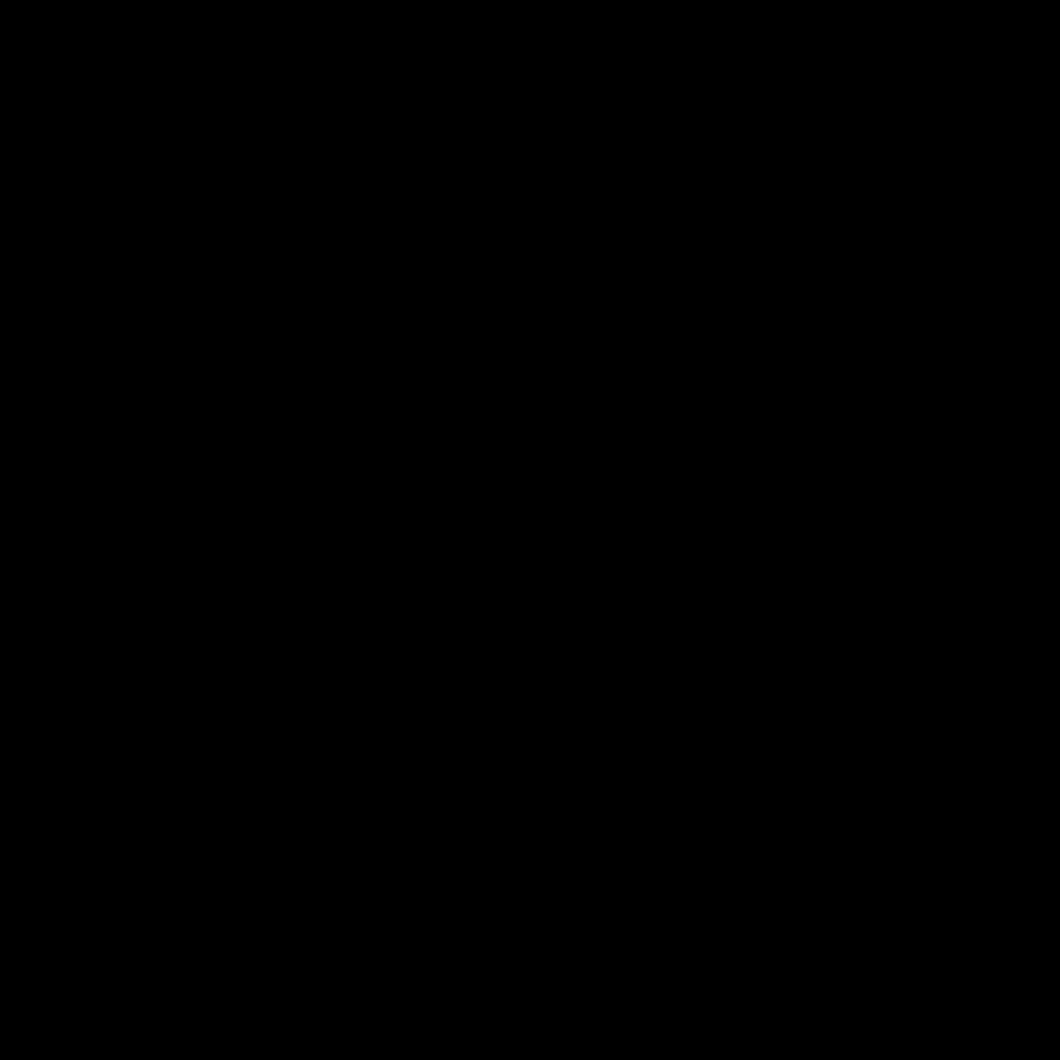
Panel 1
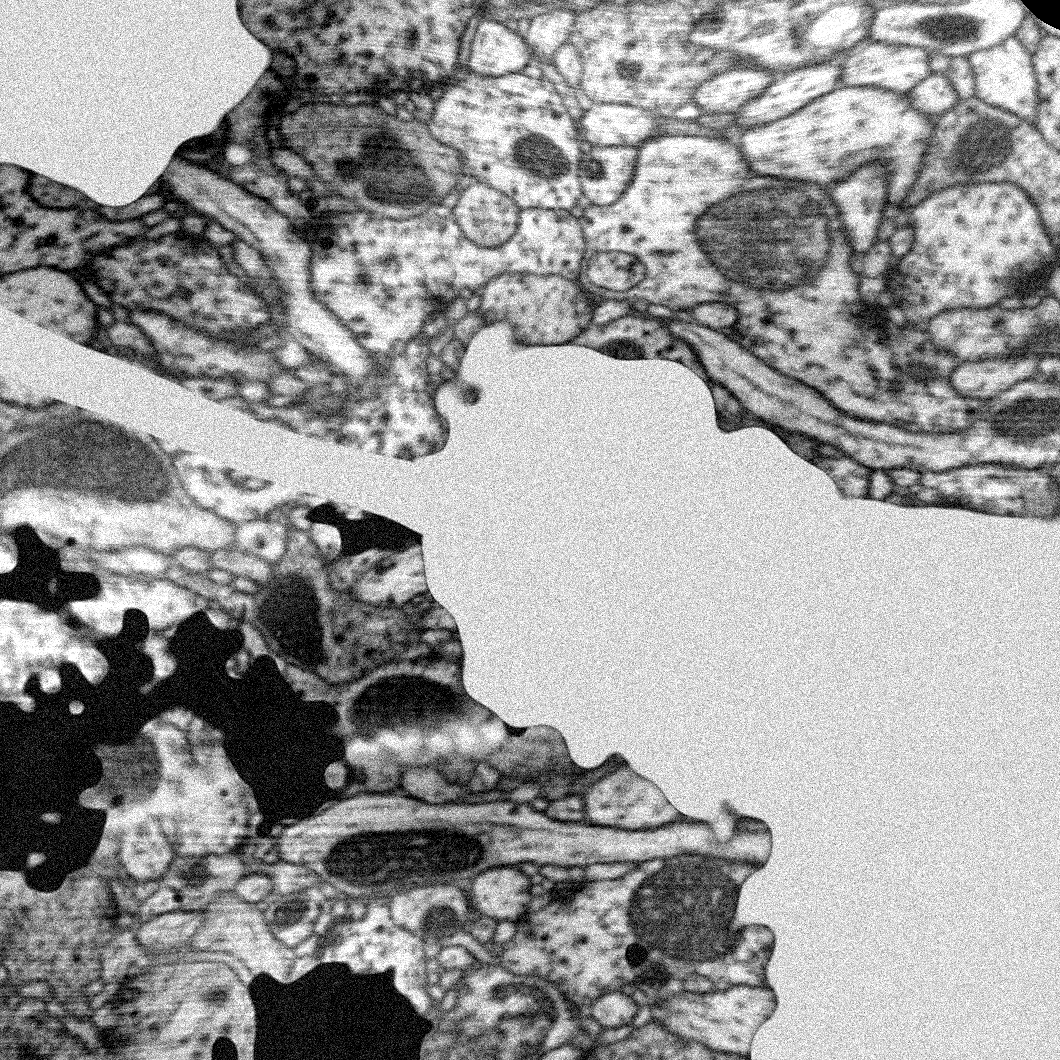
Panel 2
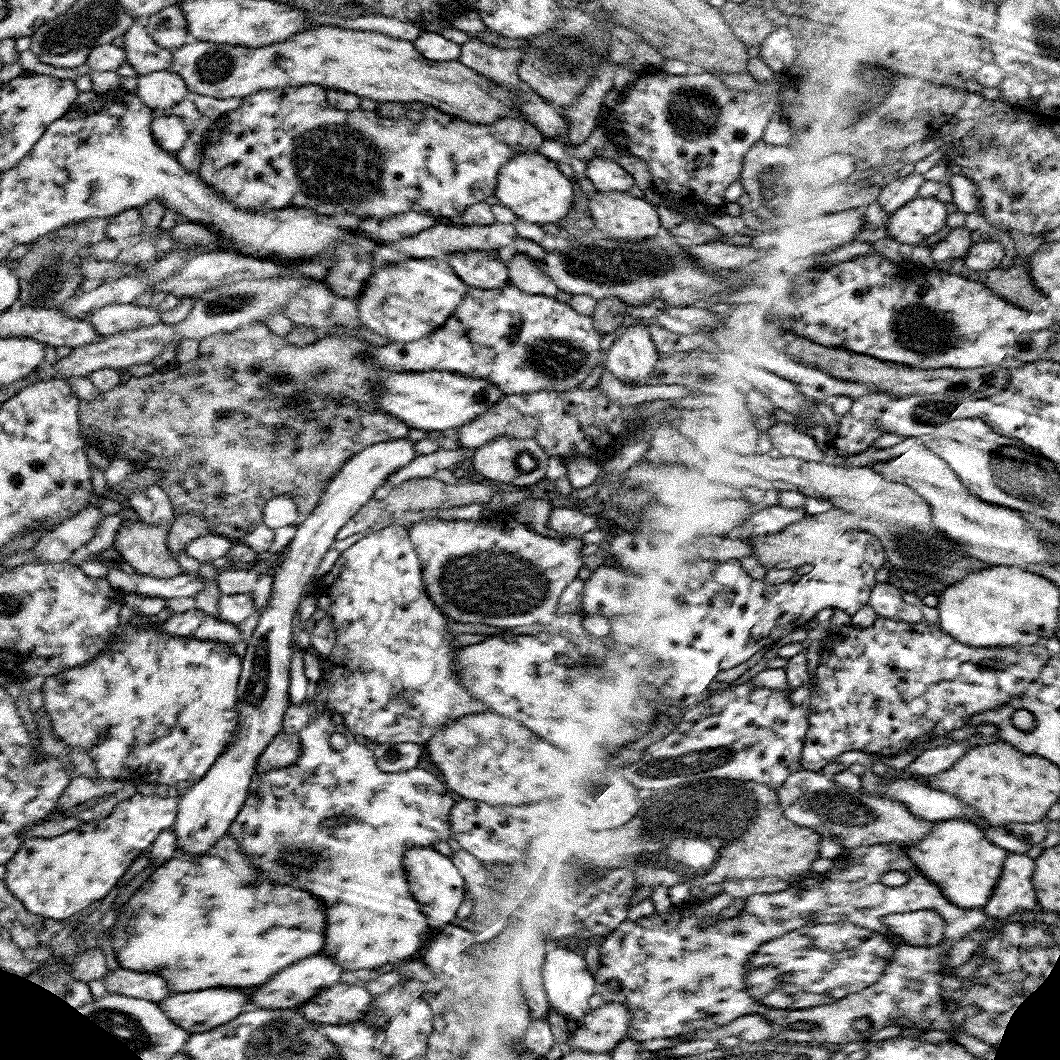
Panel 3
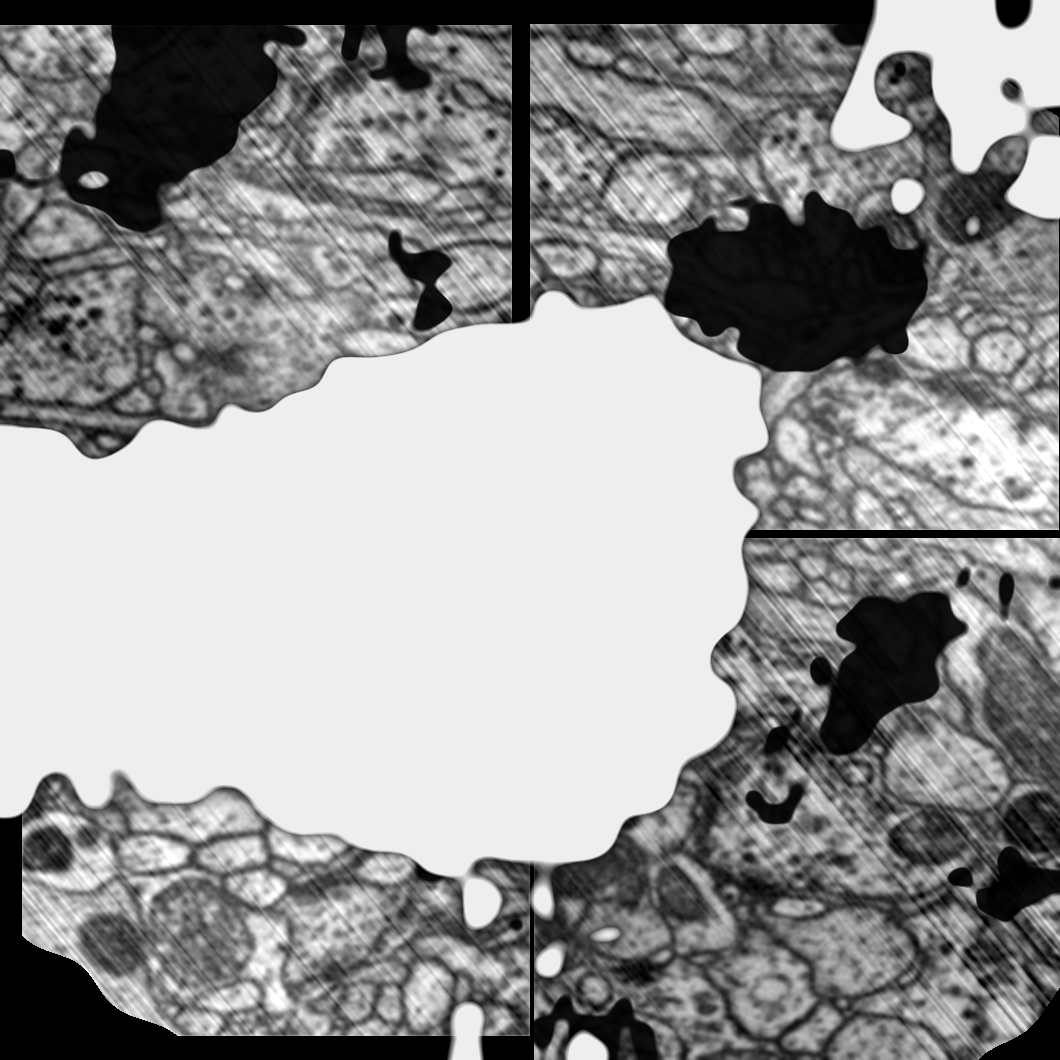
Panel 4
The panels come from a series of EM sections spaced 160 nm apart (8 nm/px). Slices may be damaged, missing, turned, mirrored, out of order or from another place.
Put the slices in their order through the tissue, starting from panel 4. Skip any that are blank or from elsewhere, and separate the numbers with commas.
4, 3, 2

